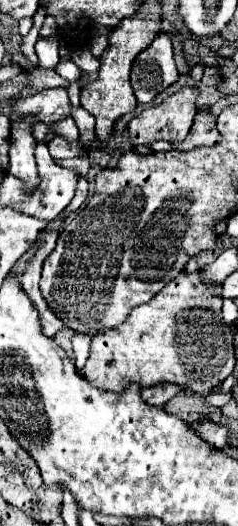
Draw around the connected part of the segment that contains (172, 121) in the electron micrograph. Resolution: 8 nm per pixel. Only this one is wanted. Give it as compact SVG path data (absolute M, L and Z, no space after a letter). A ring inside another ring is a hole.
M185 87L165 103L145 107L141 115L129 123L133 145L151 145L155 141L183 141L193 125L197 97L197 89Z

